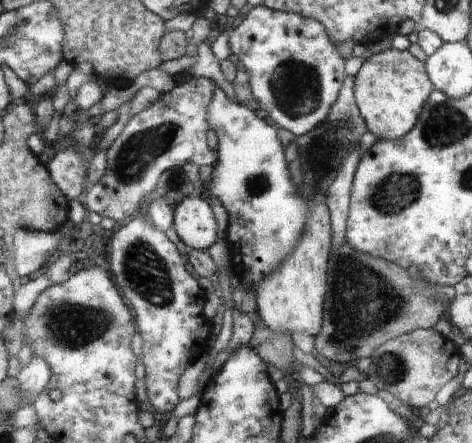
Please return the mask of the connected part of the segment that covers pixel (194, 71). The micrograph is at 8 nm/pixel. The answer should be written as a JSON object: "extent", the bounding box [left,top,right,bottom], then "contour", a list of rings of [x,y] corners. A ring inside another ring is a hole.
{"extent":[189,37,236,100],"contour":[[[207,37],[198,45],[199,47],[199,61],[191,70],[189,70],[190,76],[207,77],[216,80],[220,83],[220,87],[228,93],[230,99],[236,100],[233,84],[224,77],[224,71],[222,71],[222,63],[216,59],[214,51],[212,51],[212,37]]]}

